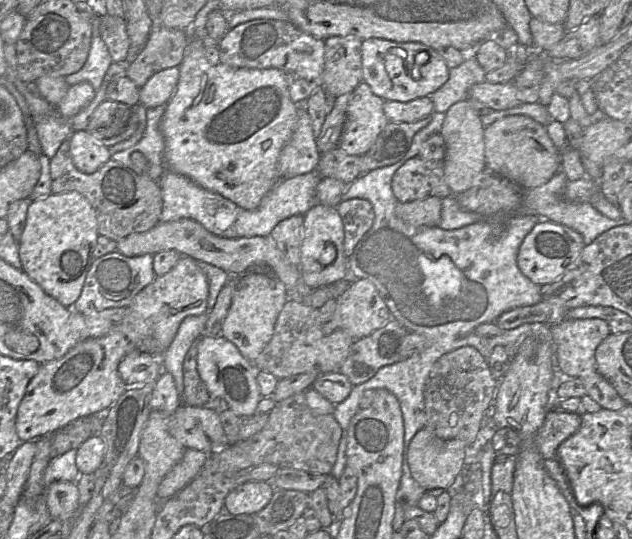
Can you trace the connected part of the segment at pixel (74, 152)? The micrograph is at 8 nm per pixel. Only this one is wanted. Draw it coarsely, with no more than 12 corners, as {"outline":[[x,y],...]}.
{"outline":[[87,130],[73,131],[73,164],[94,173],[111,158]]}

